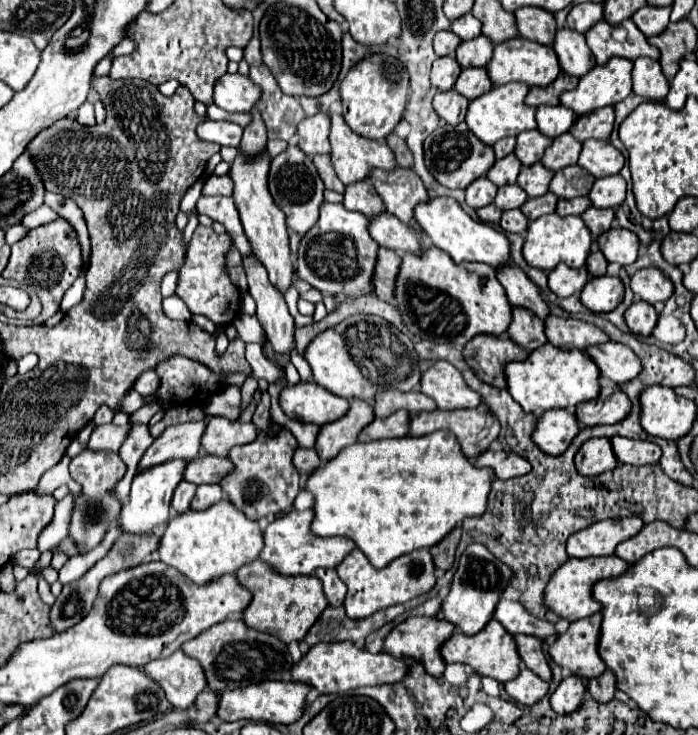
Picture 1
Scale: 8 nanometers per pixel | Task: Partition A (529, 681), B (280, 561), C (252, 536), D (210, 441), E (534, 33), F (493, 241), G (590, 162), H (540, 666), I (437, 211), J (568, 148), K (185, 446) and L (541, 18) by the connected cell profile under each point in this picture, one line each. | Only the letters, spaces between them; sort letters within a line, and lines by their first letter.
A
B
C
D
E L
F I
G
H
J
K

